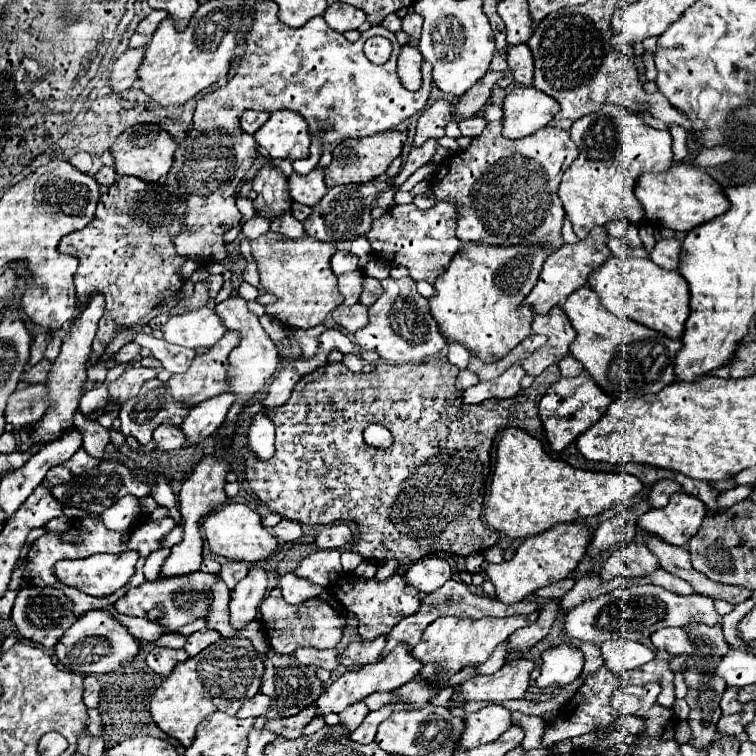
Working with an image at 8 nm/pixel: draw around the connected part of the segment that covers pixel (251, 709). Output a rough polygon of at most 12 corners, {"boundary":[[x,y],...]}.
{"boundary":[[258,693],[238,717],[260,717],[270,709],[268,695]]}

